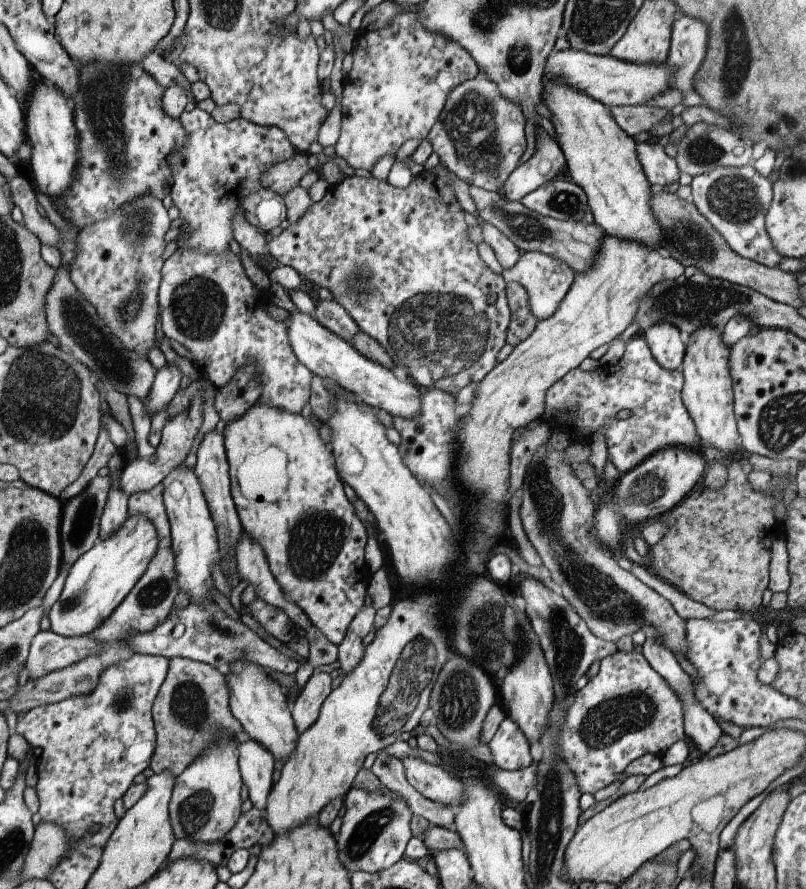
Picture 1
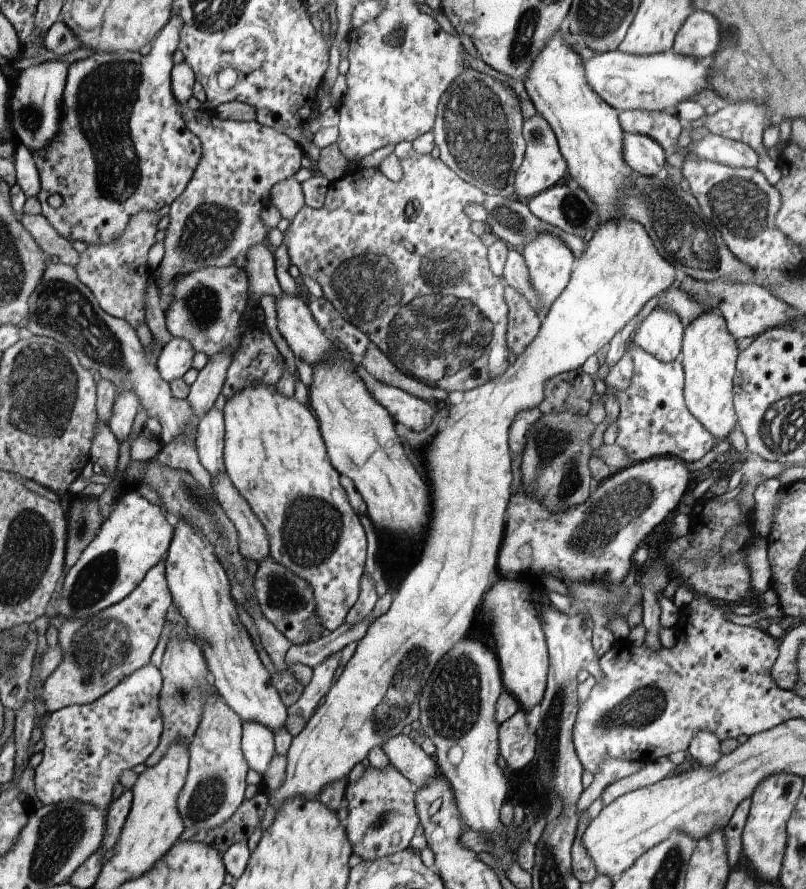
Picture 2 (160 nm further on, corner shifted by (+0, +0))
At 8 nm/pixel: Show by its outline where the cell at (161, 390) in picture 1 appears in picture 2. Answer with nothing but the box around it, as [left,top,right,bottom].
[156,337,194,382]

